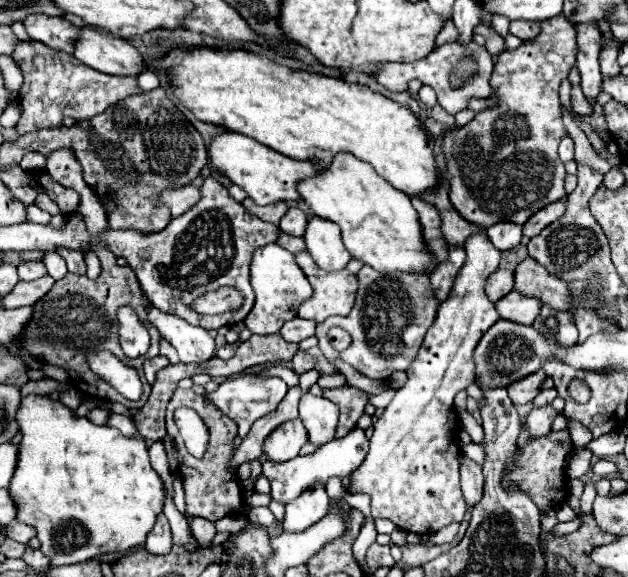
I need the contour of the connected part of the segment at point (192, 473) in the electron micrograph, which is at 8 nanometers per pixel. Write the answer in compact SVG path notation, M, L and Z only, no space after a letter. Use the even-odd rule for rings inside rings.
M178 388L172 396L172 400L168 402L166 430L168 430L168 434L172 434L172 438L176 442L176 450L178 450L178 460L180 460L178 470L180 470L180 476L184 482L184 492L186 492L186 518L208 517L208 520L215 522L217 519L224 518L226 514L240 514L240 510L244 508L244 494L240 492L238 478L228 468L228 456L232 456L234 438L236 438L236 424L228 416L224 416L204 396L198 396L192 390ZM178 406L194 408L200 414L200 418L206 422L206 426L210 430L210 444L208 444L204 458L194 458L192 454L186 452L182 436L172 418L172 414Z

